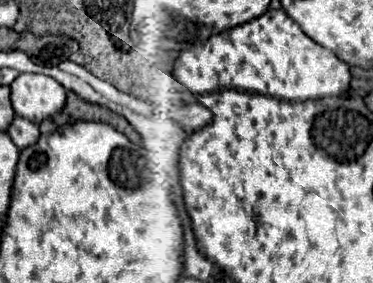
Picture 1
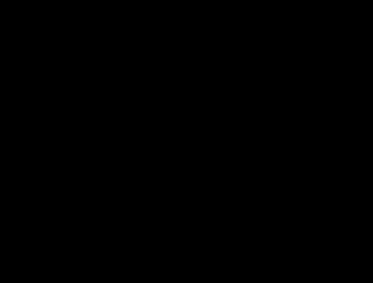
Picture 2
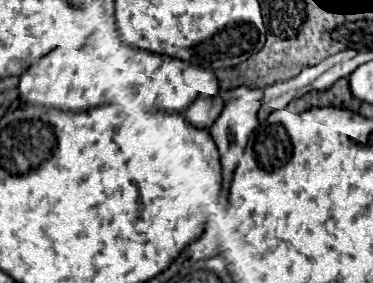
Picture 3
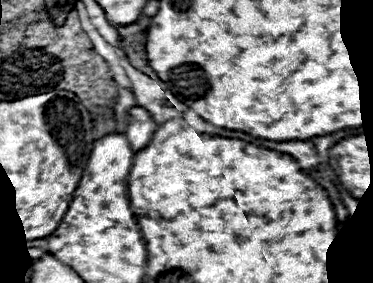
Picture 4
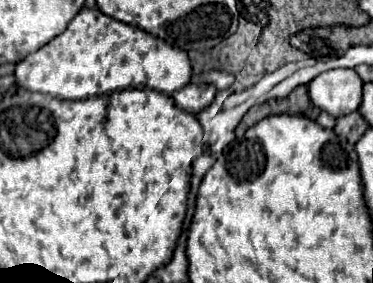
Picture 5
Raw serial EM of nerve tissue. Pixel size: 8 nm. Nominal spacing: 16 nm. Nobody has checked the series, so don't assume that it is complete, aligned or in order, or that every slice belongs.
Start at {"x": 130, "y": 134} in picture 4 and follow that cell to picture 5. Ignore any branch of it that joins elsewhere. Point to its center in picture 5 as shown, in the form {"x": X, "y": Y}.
{"x": 193, "y": 98}

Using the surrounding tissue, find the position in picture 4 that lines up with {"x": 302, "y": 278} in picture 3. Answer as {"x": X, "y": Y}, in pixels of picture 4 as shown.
{"x": 321, "y": 71}

